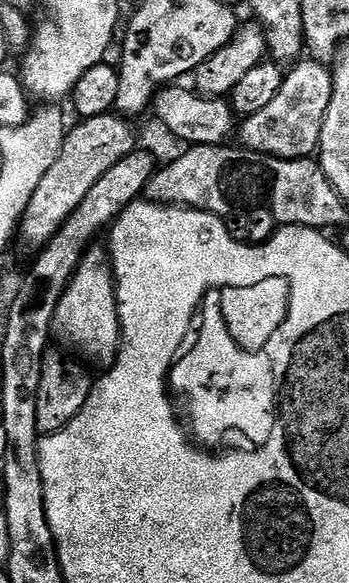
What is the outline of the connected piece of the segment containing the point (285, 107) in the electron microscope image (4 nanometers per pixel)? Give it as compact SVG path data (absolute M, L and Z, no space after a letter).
M312 59L298 60L286 72L283 87L279 87L279 95L275 95L274 101L263 107L263 111L240 122L240 144L253 153L266 153L269 157L282 157L288 161L312 158L321 144L323 119L327 119L332 94L332 68Z

